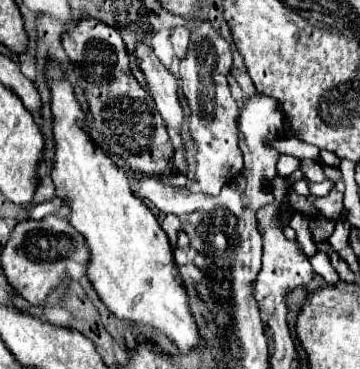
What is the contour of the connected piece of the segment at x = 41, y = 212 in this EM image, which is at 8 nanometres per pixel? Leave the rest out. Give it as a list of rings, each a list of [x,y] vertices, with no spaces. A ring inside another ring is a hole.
[[[54,197],[50,201],[42,202],[41,204],[37,204],[34,206],[34,209],[30,215],[32,219],[40,220],[44,216],[48,214],[53,214],[58,211],[63,211],[68,213],[70,211],[70,208],[64,204],[64,201],[61,198]]]

